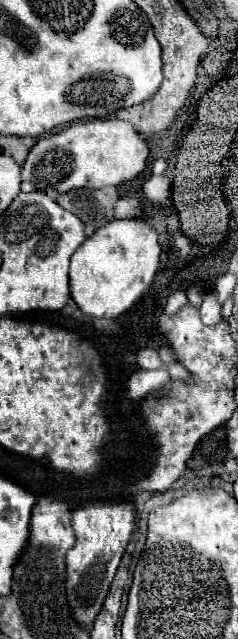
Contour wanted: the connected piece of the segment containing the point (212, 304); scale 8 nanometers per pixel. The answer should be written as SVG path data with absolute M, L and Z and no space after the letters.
M204 299L202 307L200 307L200 319L206 325L216 325L220 323L220 303L216 299Z

